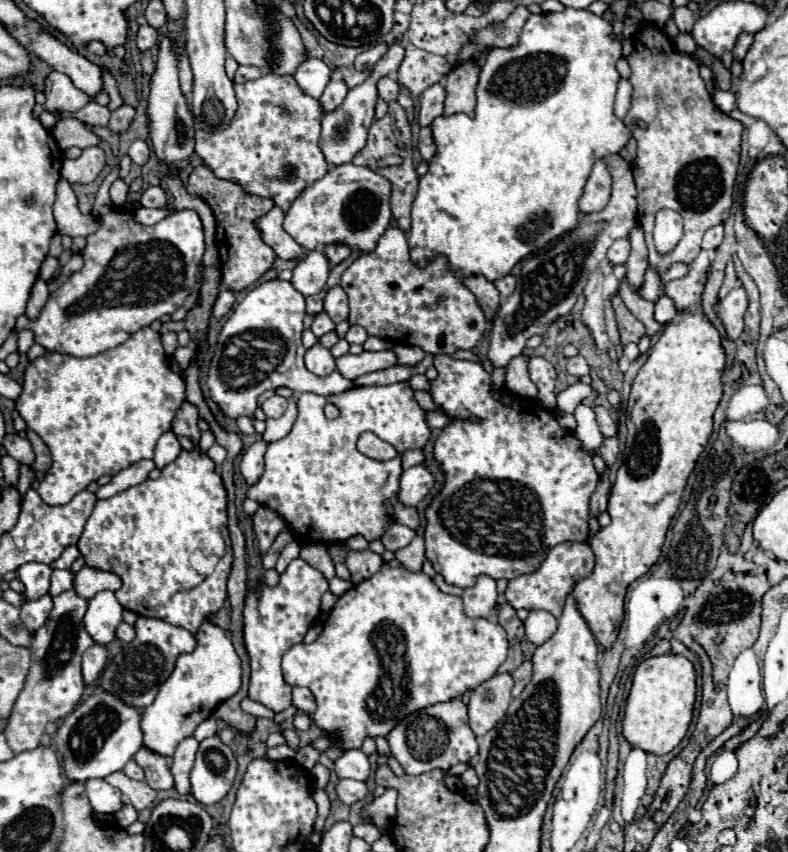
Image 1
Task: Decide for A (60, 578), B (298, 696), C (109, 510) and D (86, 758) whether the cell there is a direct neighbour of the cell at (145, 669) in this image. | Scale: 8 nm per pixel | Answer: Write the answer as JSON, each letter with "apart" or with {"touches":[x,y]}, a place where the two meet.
{"A":"apart","B":"apart","C":{"touches":[168,623]},"D":{"touches":[119,697]}}

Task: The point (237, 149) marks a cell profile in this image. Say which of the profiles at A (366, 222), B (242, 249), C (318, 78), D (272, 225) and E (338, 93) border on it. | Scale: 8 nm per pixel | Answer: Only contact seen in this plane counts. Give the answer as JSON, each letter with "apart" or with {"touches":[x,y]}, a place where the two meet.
{"A":{"touches":[307,187]},"B":{"touches":[238,183]},"C":{"touches":[303,89]},"D":{"touches":[280,208]},"E":{"touches":[322,105]}}

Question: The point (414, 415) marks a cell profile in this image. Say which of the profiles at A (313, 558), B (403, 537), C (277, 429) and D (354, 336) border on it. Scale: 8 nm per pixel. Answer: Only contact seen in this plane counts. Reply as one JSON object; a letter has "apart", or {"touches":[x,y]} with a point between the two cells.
{"A":{"touches":[315,543]},"B":{"touches":[398,523]},"C":{"touches":[291,426]},"D":"apart"}

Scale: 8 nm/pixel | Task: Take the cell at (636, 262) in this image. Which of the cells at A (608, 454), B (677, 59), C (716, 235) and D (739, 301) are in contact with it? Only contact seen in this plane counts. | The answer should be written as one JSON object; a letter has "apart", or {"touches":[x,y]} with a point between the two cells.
{"A":"apart","B":{"touches":[645,241]},"C":"apart","D":"apart"}

